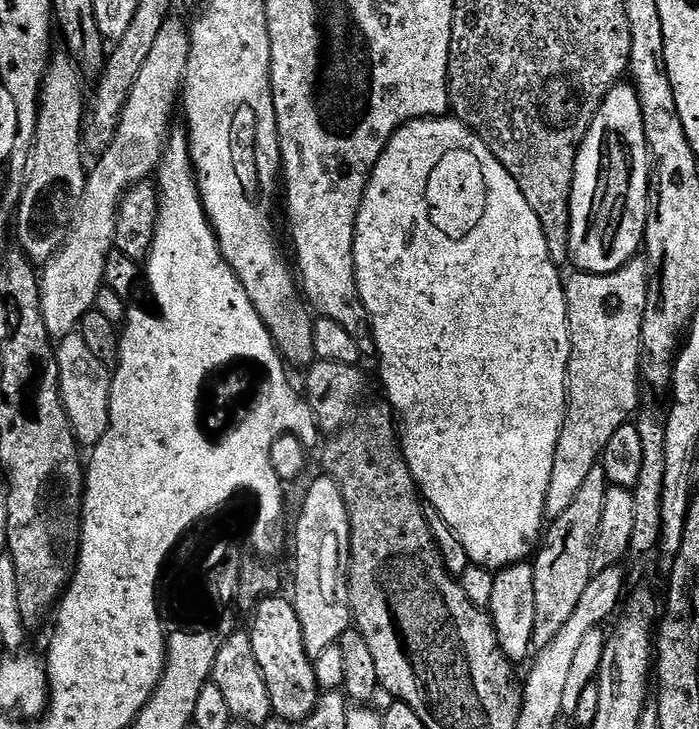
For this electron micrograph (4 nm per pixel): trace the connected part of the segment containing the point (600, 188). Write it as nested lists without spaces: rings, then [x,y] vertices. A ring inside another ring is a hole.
[[[621,82],[608,91],[578,150],[572,201],[570,246],[573,269],[610,274],[641,251],[648,221],[650,157],[642,122],[642,106],[631,83]]]

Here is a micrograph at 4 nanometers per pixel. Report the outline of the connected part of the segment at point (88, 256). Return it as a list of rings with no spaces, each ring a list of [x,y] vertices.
[[[169,18],[158,30],[158,39],[154,41],[154,47],[150,49],[150,55],[146,57],[142,71],[138,74],[138,82],[134,82],[134,90],[130,90],[130,98],[126,98],[126,106],[120,115],[118,130],[110,142],[110,146],[91,165],[84,181],[82,198],[72,213],[72,219],[68,225],[68,233],[64,235],[64,241],[60,243],[60,249],[49,258],[39,273],[40,278],[40,309],[44,315],[44,322],[49,336],[63,338],[73,335],[77,331],[80,319],[96,306],[98,290],[104,287],[104,271],[106,270],[106,258],[116,243],[116,211],[120,208],[120,201],[124,199],[124,193],[134,184],[149,179],[148,175],[155,173],[160,167],[160,158],[164,155],[166,141],[169,139],[168,115],[177,111],[178,101],[182,96],[184,87],[184,75],[190,58],[190,31],[187,23]]]

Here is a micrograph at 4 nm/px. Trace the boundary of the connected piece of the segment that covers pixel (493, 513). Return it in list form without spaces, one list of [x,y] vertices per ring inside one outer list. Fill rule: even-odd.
[[[451,114],[411,120],[392,135],[392,141],[386,146],[382,158],[378,158],[368,180],[368,189],[356,219],[354,266],[358,294],[368,311],[372,339],[376,342],[380,380],[384,383],[390,408],[392,403],[400,449],[421,497],[427,507],[442,514],[446,526],[450,526],[458,542],[462,542],[471,563],[480,568],[499,570],[527,561],[541,543],[546,528],[546,490],[550,487],[554,450],[564,425],[564,411],[568,408],[568,359],[572,349],[564,297],[565,281],[562,276],[560,280],[561,269],[552,263],[546,250],[546,234],[542,234],[538,214],[530,210],[530,202],[526,202],[522,190],[518,190],[518,182],[514,182],[502,162],[494,158],[483,138],[471,132],[462,121]]]

